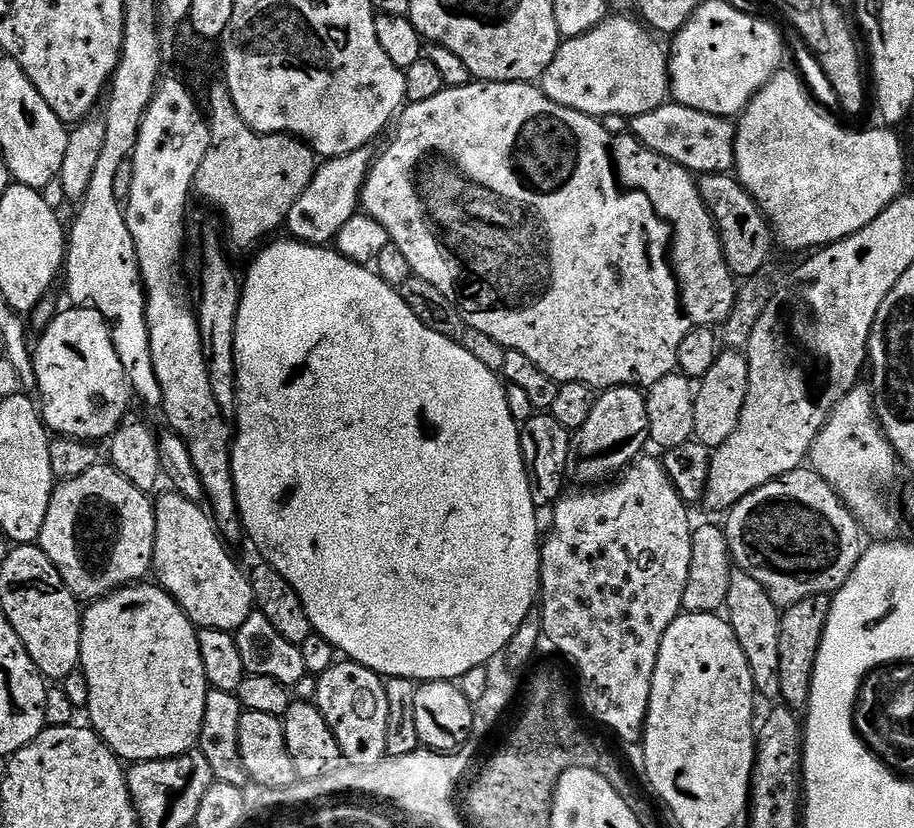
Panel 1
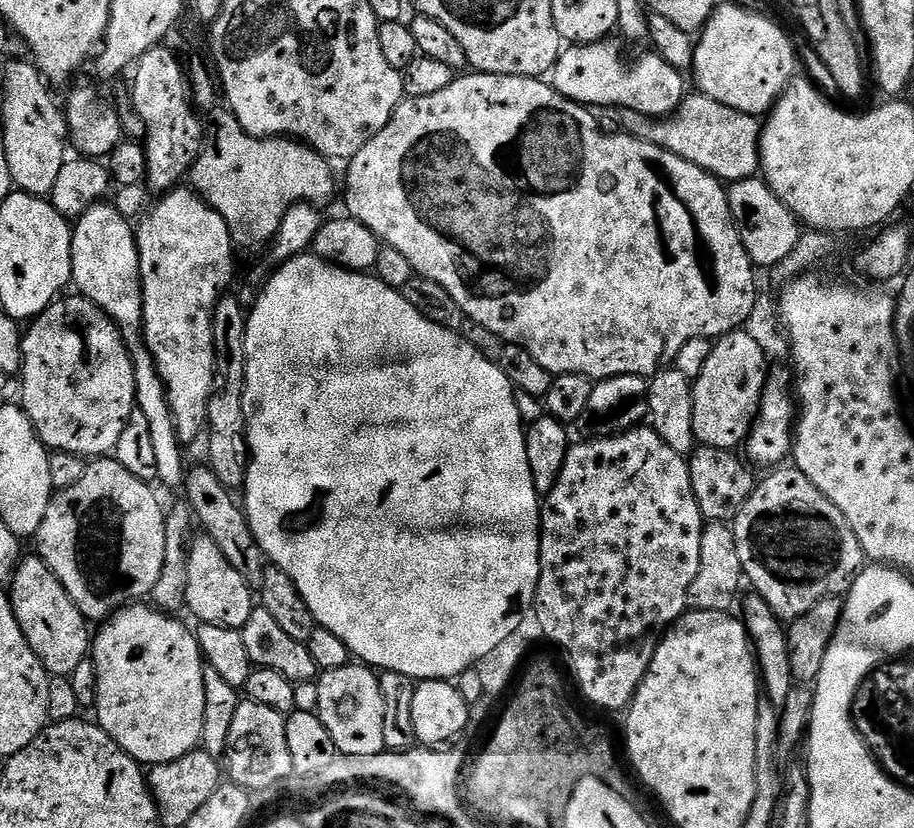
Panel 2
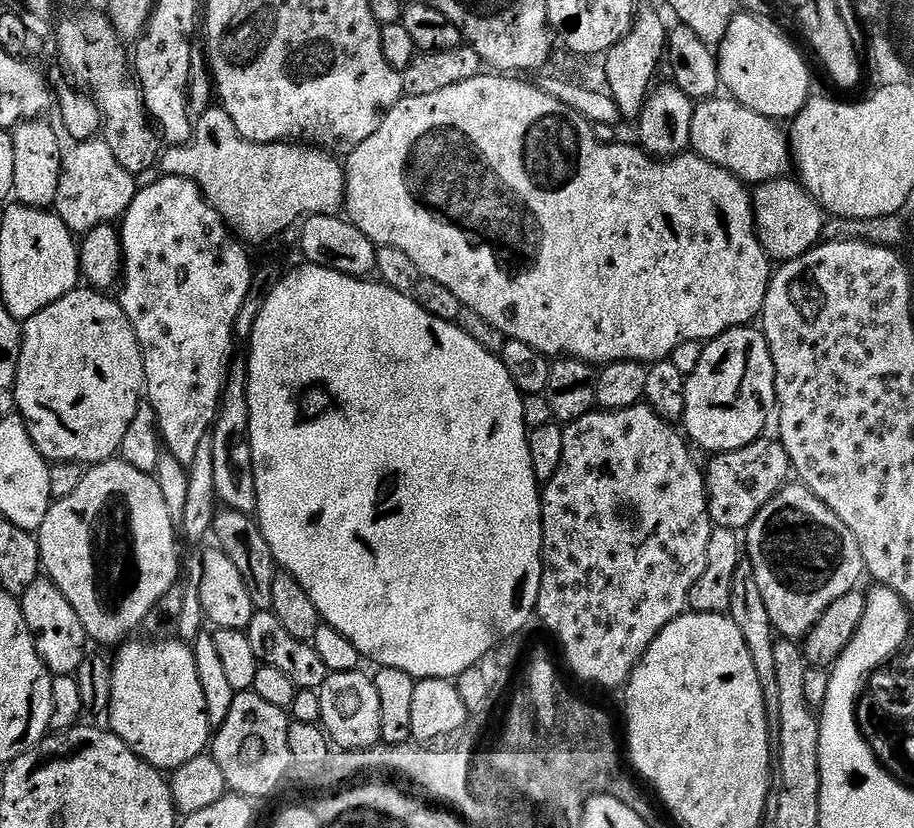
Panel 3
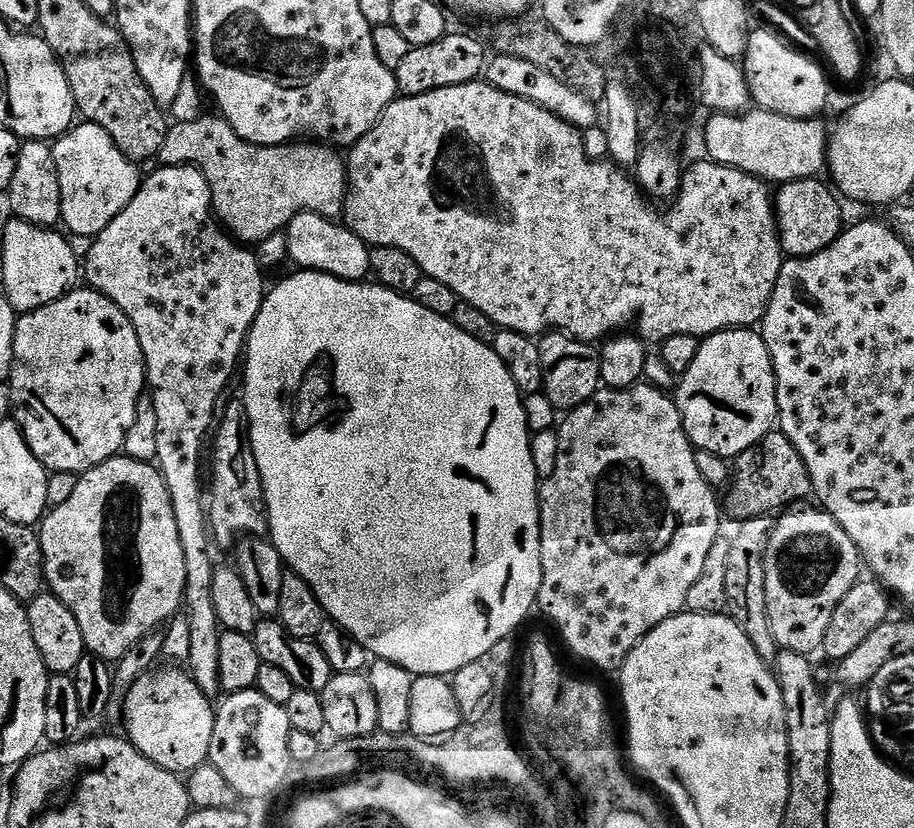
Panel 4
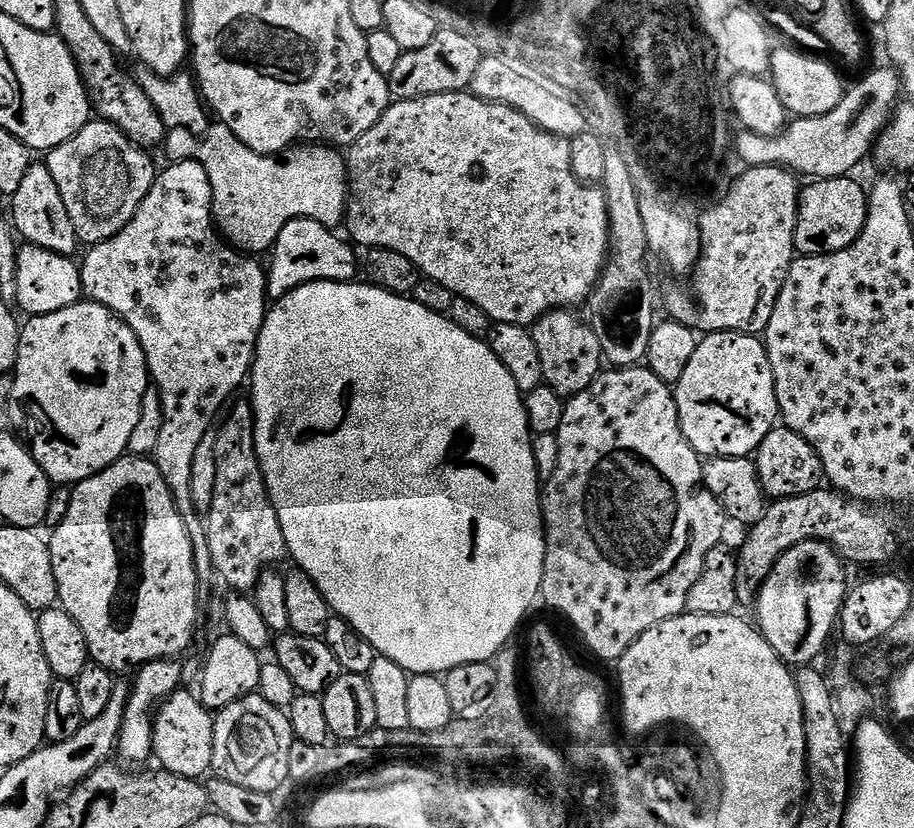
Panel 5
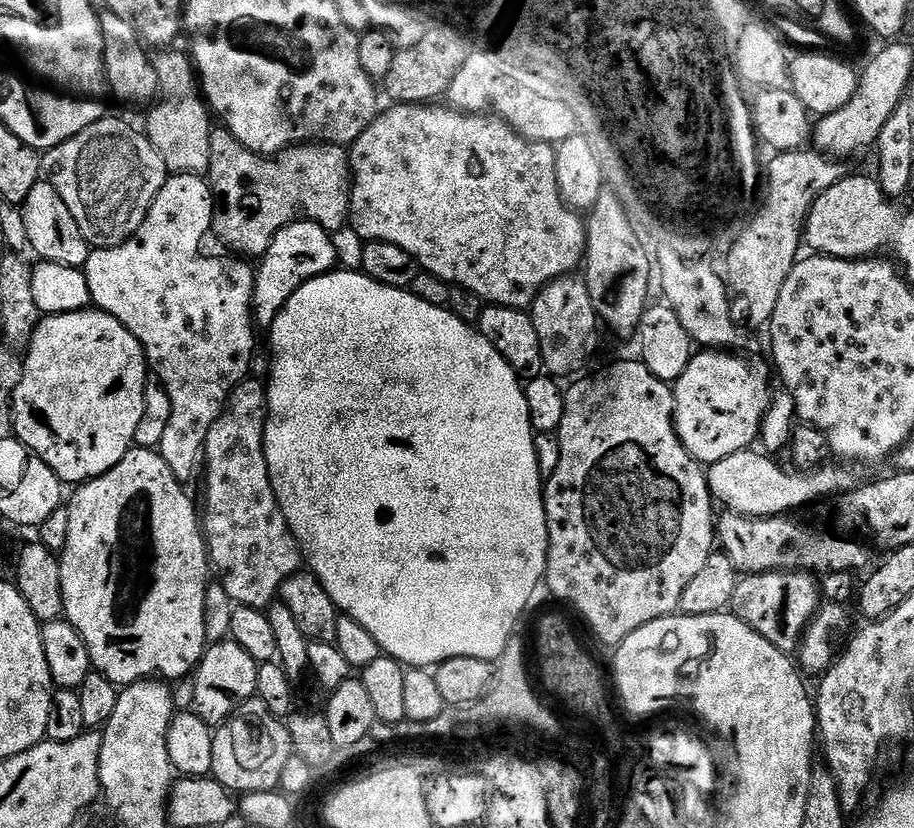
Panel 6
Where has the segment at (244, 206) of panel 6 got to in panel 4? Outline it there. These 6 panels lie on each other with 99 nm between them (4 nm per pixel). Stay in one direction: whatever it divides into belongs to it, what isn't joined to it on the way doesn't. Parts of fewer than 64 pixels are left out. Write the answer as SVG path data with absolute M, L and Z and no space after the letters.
M201 114L196 120L185 124L176 122L169 127L158 160L161 165L170 168L191 166L200 169L210 186L212 211L216 219L239 243L256 246L252 244L270 239L275 232L283 233L288 223L303 212L329 218L343 217L344 201L348 199L348 173L345 161L339 154L335 147L320 142L251 144L243 140L219 115Z

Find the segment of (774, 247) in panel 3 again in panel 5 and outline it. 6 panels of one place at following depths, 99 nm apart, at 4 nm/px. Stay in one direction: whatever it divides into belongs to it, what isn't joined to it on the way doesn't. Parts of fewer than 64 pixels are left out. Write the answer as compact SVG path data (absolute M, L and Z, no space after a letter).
M851 175L831 177L828 180L813 179L812 184L800 193L800 205L798 206L798 222L794 242L796 251L800 256L825 256L846 250L862 234L862 230L868 221L868 192L858 181L852 180Z

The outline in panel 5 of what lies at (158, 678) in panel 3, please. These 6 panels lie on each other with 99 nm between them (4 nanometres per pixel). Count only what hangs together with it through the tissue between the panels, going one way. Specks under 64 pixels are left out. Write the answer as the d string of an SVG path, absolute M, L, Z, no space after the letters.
M185 690L175 691L156 708L153 719L152 756L160 759L159 767L191 780L207 777L212 769L214 754L214 716L200 703L199 695Z

